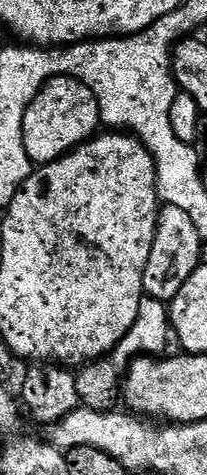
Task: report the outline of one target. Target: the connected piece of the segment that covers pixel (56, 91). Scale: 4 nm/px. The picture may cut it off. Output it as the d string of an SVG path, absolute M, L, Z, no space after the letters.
M62 75L47 82L28 115L26 150L31 161L38 166L56 162L95 137L101 129L102 109L104 106L97 91L81 79Z

